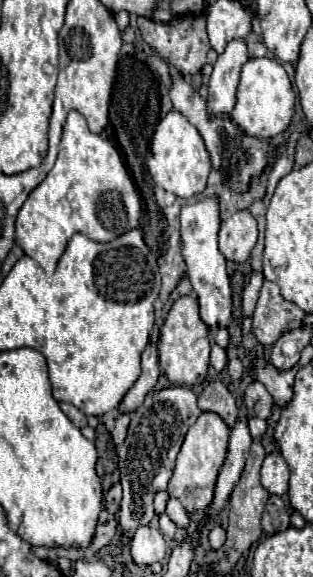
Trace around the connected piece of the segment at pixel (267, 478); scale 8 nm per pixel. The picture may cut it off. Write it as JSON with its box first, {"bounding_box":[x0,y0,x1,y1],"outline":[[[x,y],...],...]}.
{"bounding_box":[262,451,290,495],"outline":[[[278,451],[266,455],[262,463],[262,485],[268,489],[268,493],[284,495],[288,491],[288,477],[290,471],[284,457]]]}

